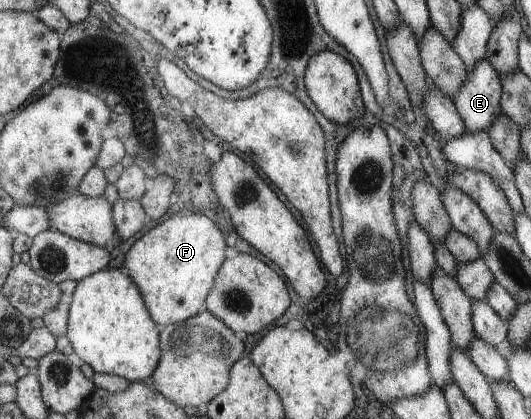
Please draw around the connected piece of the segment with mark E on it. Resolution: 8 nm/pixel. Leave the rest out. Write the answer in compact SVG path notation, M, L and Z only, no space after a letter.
M487 60L479 61L473 70L468 71L466 81L463 82L459 94L453 99L467 131L488 132L488 128L496 121L496 117L502 114L500 79L497 71Z

